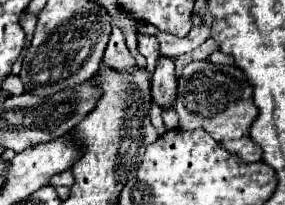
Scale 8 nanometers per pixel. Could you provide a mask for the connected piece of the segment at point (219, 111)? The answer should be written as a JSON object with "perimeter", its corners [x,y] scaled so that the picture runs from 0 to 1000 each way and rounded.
{"perimeter":[[[737,293],[667,302],[625,380],[618,546],[632,566],[632,624],[716,624],[758,693],[835,751],[856,790],[919,780],[919,722],[877,673],[877,615],[905,566],[905,527],[884,488],[884,410],[835,322],[772,322]]]}

